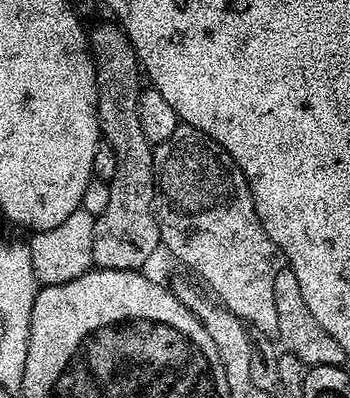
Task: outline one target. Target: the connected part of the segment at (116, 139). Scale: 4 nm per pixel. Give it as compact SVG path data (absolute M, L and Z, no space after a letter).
M115 20L100 21L91 26L88 34L88 47L92 54L92 62L96 65L96 114L100 124L101 138L114 147L116 170L111 181L107 182L110 199L106 211L95 216L94 243L92 264L97 269L131 269L143 270L144 264L161 248L160 224L156 218L158 208L158 190L154 175L154 155L152 146L142 131L142 123L138 119L138 99L142 92L142 70L140 60L136 57L130 39L124 34L124 28Z

